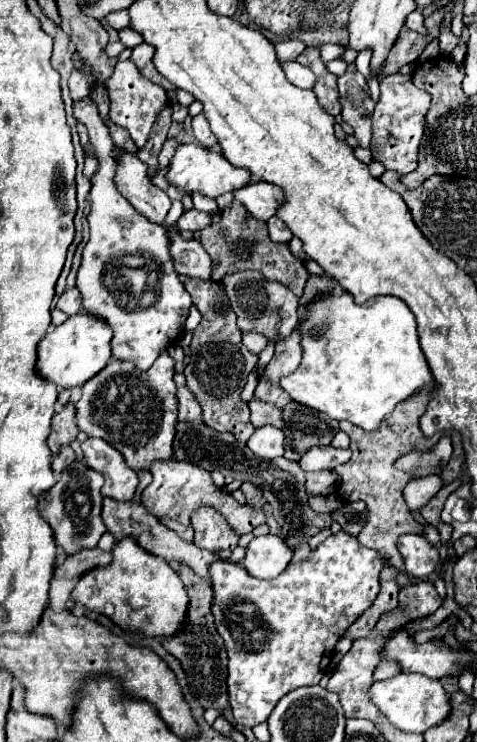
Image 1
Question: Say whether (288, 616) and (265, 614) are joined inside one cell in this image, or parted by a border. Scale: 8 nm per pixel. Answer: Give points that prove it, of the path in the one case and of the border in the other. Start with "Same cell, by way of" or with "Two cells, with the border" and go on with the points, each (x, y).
Same cell, by way of (279, 624)

